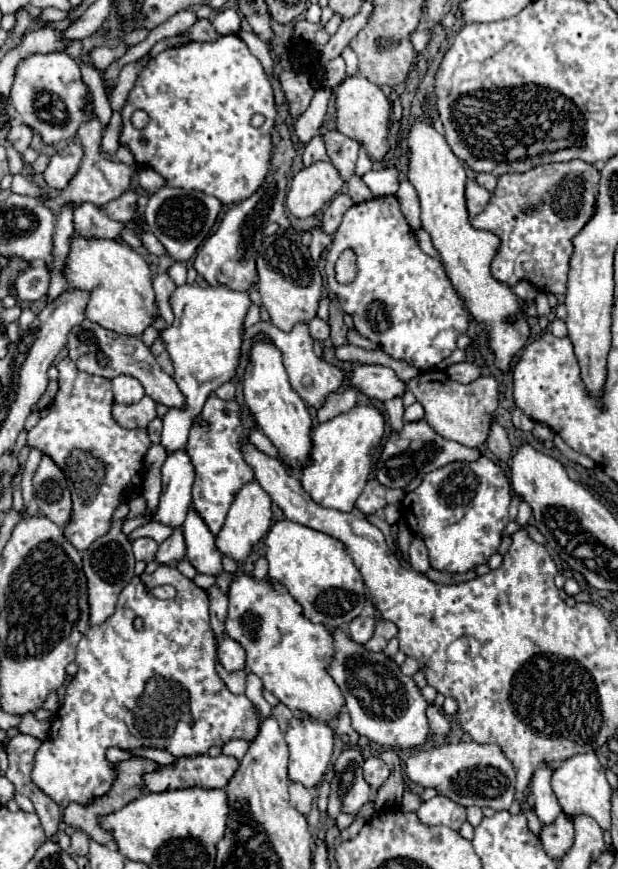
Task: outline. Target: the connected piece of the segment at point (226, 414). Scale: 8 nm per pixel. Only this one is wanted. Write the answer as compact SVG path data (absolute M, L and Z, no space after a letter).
M216 395L206 401L202 409L202 417L206 419L206 427L192 425L188 443L186 443L186 453L190 455L194 469L196 469L196 481L192 489L192 507L202 515L206 525L214 535L220 533L228 509L238 495L238 491L254 479L252 469L244 463L240 445L246 443L246 433L250 431L250 421L240 417L240 407L236 401L222 401Z

